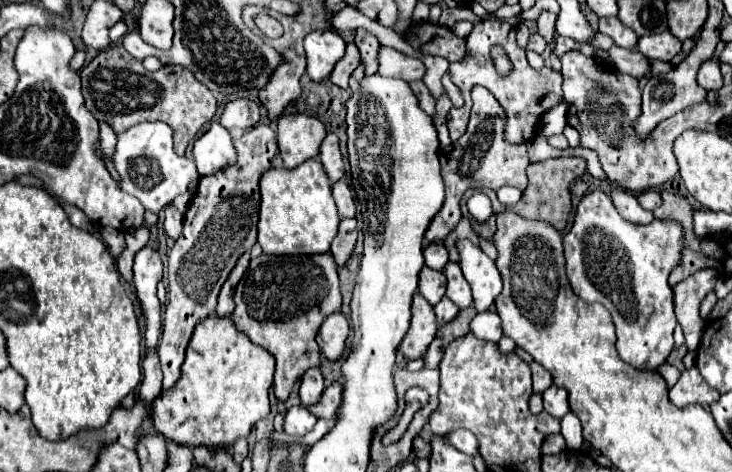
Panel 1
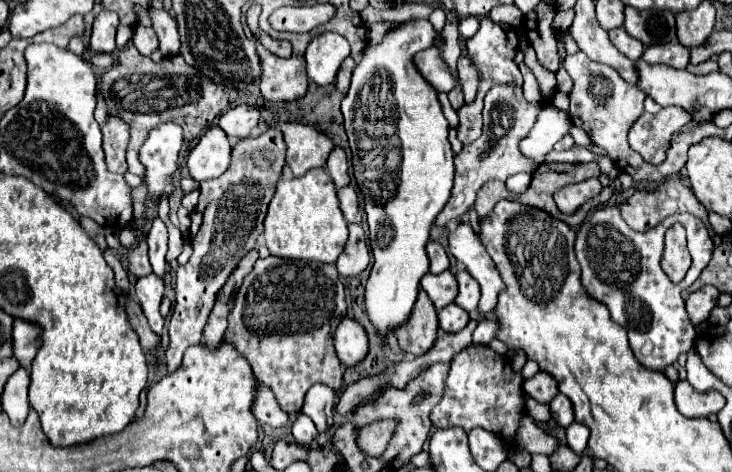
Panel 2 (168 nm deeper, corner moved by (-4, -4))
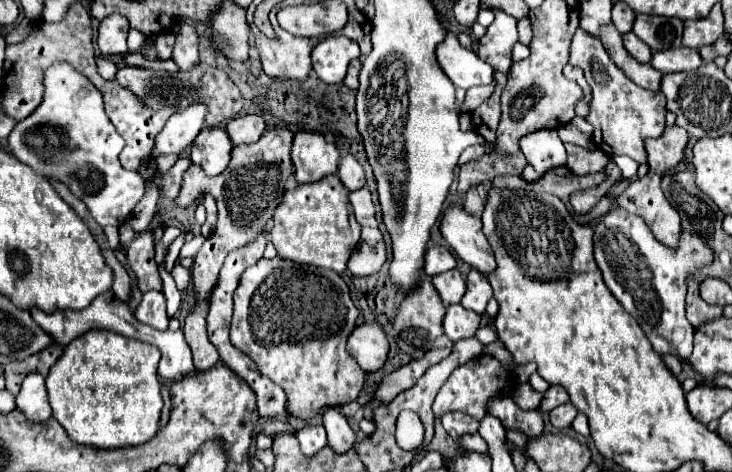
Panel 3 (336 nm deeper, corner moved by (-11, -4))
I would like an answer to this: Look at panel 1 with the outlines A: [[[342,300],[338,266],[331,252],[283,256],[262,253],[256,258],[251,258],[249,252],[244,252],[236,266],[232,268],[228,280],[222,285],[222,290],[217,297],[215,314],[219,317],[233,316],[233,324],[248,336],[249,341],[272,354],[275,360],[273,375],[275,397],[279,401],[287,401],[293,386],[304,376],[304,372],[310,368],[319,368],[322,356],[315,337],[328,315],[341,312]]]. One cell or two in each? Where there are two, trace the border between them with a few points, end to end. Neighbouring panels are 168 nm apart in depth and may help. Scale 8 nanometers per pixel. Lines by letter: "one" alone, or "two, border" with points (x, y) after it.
A: two, border (251, 258), (246, 270), (235, 286), (232, 296), (234, 308), (231, 314)

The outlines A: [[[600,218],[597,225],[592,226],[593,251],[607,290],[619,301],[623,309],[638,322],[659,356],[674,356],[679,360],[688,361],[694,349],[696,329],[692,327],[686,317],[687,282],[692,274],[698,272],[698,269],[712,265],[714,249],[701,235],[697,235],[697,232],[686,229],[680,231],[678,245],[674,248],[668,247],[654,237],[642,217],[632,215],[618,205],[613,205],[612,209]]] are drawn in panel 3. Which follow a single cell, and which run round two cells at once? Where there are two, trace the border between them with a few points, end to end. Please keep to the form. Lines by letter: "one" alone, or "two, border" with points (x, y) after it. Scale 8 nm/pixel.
A: one

